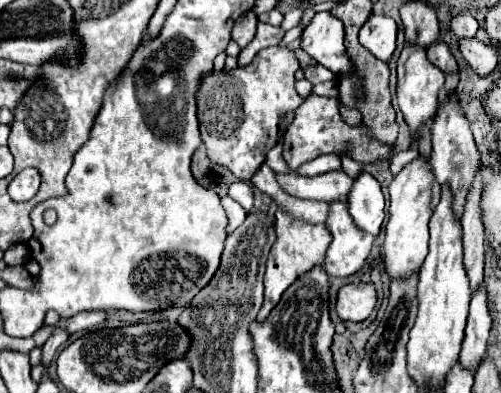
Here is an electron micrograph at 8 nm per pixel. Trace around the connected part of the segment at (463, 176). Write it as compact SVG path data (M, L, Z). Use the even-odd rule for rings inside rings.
M448 98L442 104L442 110L438 110L438 118L434 120L432 126L432 158L430 158L430 166L434 172L434 178L440 182L440 186L448 186L454 198L454 214L458 216L458 220L464 214L464 204L466 198L472 190L472 182L474 182L474 174L478 172L480 164L480 154L478 148L474 144L472 132L470 132L470 124L464 118L458 100L456 98Z

